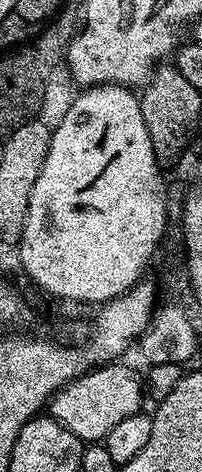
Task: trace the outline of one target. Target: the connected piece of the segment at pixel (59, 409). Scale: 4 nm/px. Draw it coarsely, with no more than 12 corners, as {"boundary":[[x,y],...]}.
{"boundary":[[124,362],[83,372],[46,412],[100,442],[141,411],[141,373]]}

